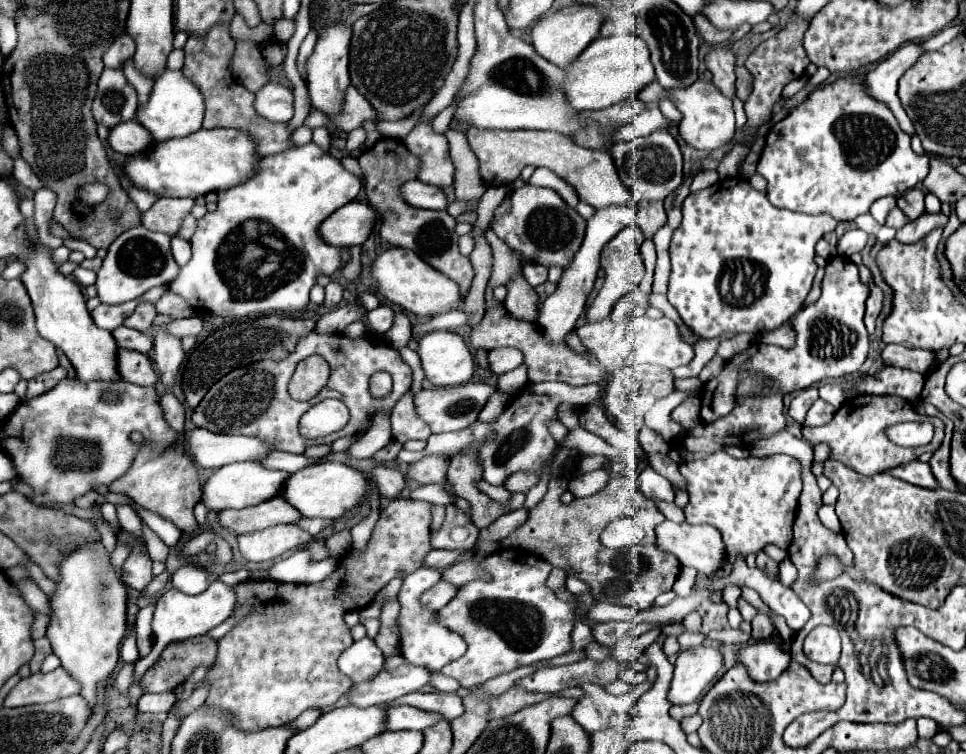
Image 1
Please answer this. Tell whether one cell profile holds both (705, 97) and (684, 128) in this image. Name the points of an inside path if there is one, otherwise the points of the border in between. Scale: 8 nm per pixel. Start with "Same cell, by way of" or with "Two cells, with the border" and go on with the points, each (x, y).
Same cell, by way of (690, 120)

